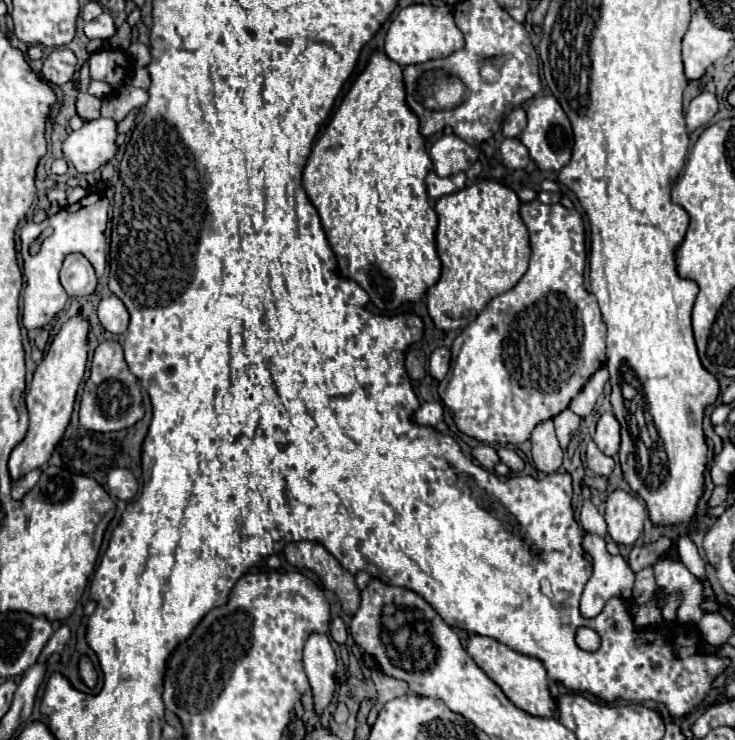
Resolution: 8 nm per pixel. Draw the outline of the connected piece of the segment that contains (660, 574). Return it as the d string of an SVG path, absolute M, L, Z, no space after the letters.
M668 555L654 565L654 579L656 585L660 585L664 591L664 599L660 601L660 607L664 605L666 597L674 591L682 595L682 603L678 609L678 621L680 623L698 623L704 615L700 609L702 595L702 583L684 567L682 561L672 561Z

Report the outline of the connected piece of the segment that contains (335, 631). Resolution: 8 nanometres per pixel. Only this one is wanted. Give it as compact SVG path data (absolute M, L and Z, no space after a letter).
M336 617L336 619L332 621L332 625L330 625L330 637L332 637L336 643L344 643L344 641L346 641L348 633L346 633L346 625L344 625L344 621L342 621L340 617Z

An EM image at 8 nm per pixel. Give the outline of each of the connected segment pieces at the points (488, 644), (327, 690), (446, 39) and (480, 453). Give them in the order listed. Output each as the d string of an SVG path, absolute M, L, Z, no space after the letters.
M472 635L468 645L466 645L468 655L474 659L474 663L504 691L504 695L522 711L536 715L536 717L554 717L556 715L556 703L550 699L548 691L548 677L544 665L528 655L516 653L514 649L502 645L500 641L492 637L482 637L482 635Z
M310 635L304 645L304 671L312 687L314 711L322 717L336 689L336 655L328 635Z
M408 5L392 19L386 39L384 53L400 67L424 63L430 59L446 57L464 47L464 37L454 22L454 9L450 5Z
M478 445L478 447L474 447L474 449L472 449L472 457L474 457L484 469L488 469L488 471L492 471L494 465L500 461L498 455L496 455L496 451L494 451L492 447L488 447L488 445Z

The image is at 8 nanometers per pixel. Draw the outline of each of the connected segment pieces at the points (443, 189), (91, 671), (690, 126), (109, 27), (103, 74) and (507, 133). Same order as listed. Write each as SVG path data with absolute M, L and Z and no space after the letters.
M430 171L426 177L426 191L428 191L430 199L438 199L442 195L460 191L464 187L464 181L466 181L464 175L458 175L456 183L454 183L450 177L438 177L438 175L434 175L434 171Z
M82 657L82 659L80 659L80 677L84 679L84 683L86 683L88 687L94 687L94 685L96 685L98 673L96 673L96 669L94 669L94 665L90 663L88 657Z
M702 91L698 97L692 99L690 107L688 107L688 113L686 113L686 129L688 131L694 131L702 125L706 125L718 111L718 99L716 95L708 93L708 91Z
M102 13L98 15L98 19L92 19L84 25L84 33L88 39L110 39L116 33L114 21L110 17L110 13Z
M96 51L90 55L90 77L120 87L130 71L130 61L124 51Z
M516 107L504 121L504 137L518 137L526 127L526 111Z

